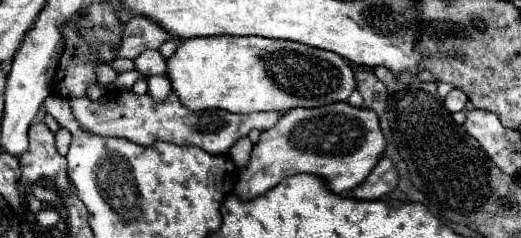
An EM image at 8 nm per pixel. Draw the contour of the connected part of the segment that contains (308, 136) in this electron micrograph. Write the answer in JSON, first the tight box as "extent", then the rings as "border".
{"extent":[234,102,386,200],"border":[[[334,102],[320,108],[310,108],[310,110],[292,108],[290,112],[284,114],[284,118],[280,118],[280,122],[272,130],[262,132],[258,144],[252,150],[250,164],[240,172],[240,180],[234,190],[240,198],[248,200],[248,198],[266,194],[284,178],[306,172],[306,174],[324,178],[334,194],[350,194],[354,188],[360,186],[360,182],[364,182],[370,176],[378,160],[384,156],[384,150],[386,150],[386,138],[380,130],[380,120],[378,120],[378,114],[370,108],[356,108],[348,102]]]}

